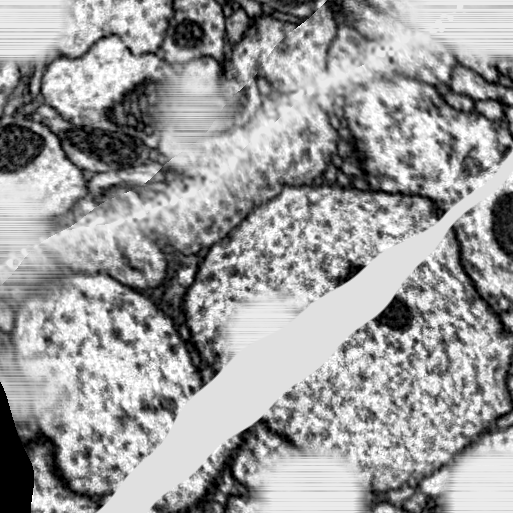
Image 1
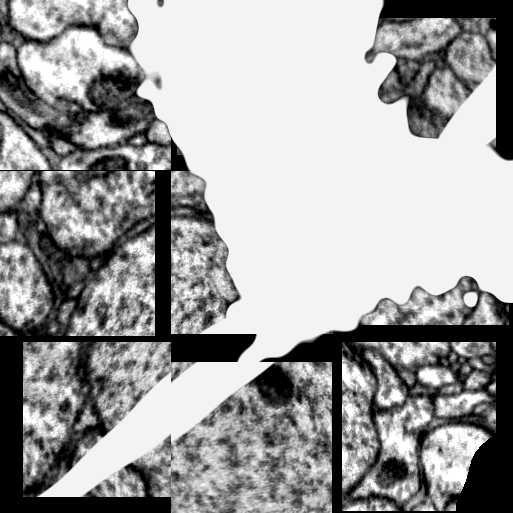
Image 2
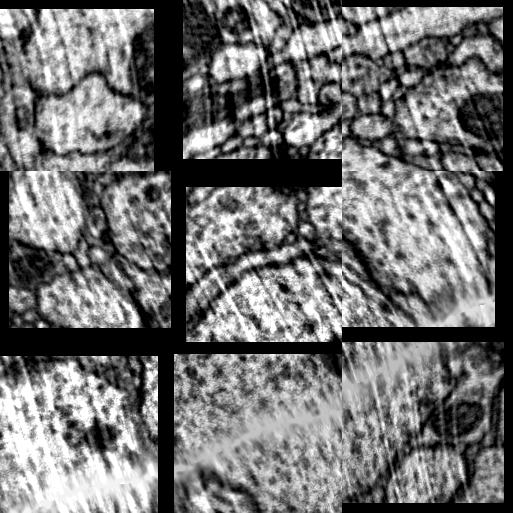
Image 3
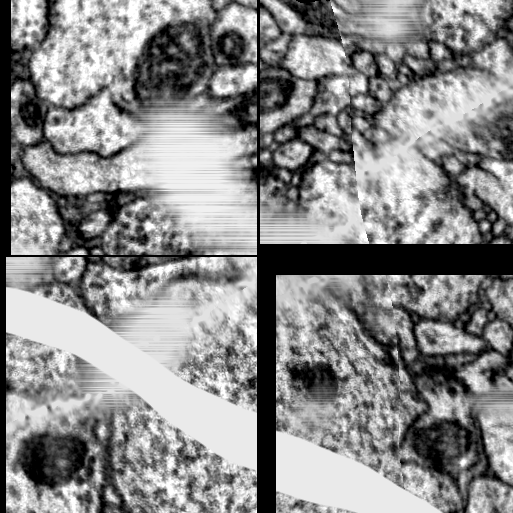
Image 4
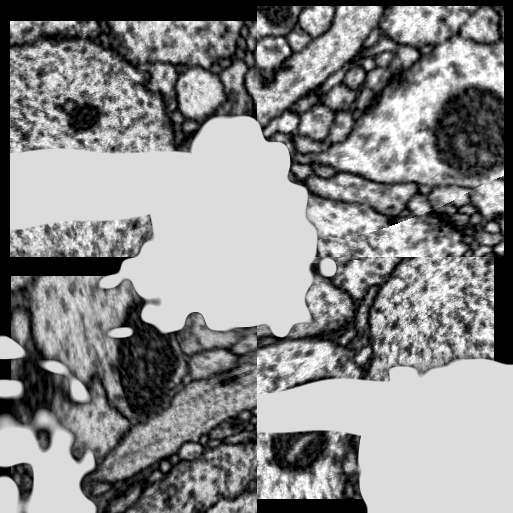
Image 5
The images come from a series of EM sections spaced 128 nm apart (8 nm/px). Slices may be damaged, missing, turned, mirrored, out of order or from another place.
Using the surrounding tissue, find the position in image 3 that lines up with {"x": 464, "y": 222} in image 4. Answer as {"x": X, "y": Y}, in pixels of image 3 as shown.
{"x": 457, "y": 205}

